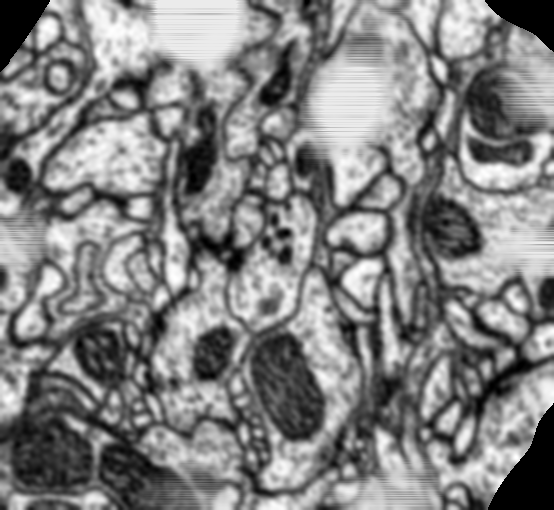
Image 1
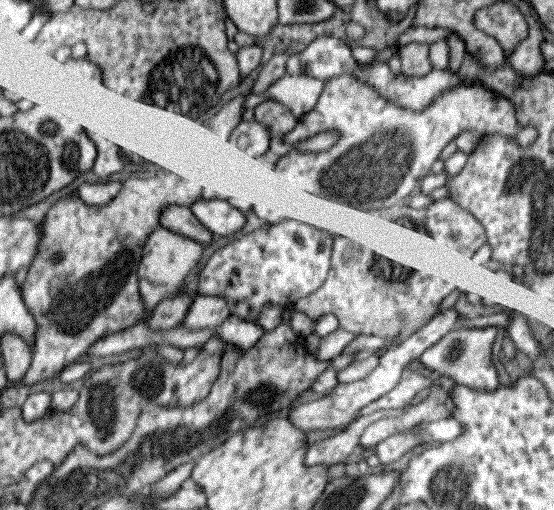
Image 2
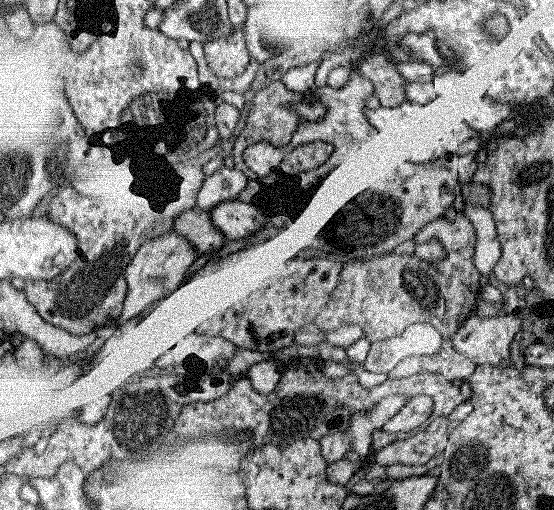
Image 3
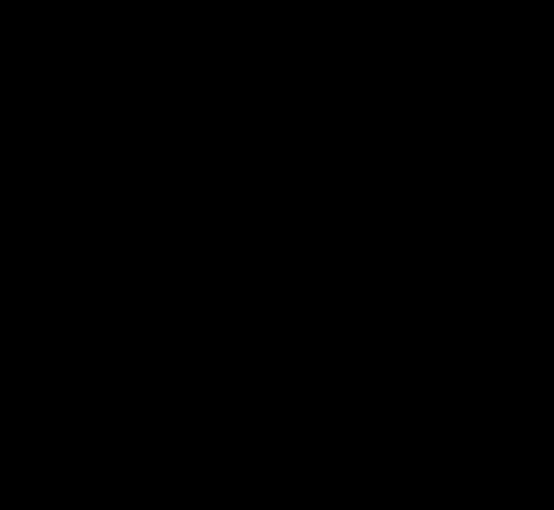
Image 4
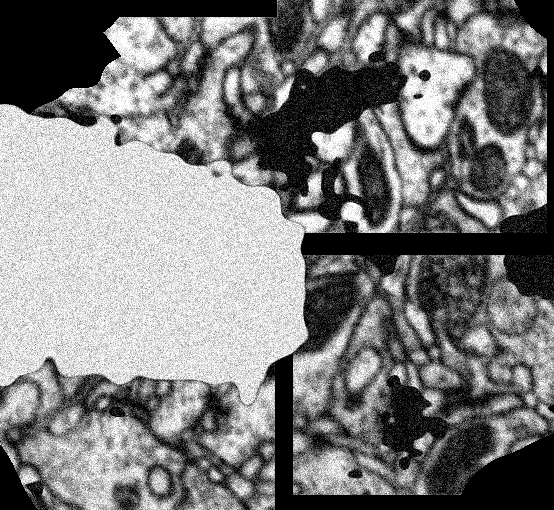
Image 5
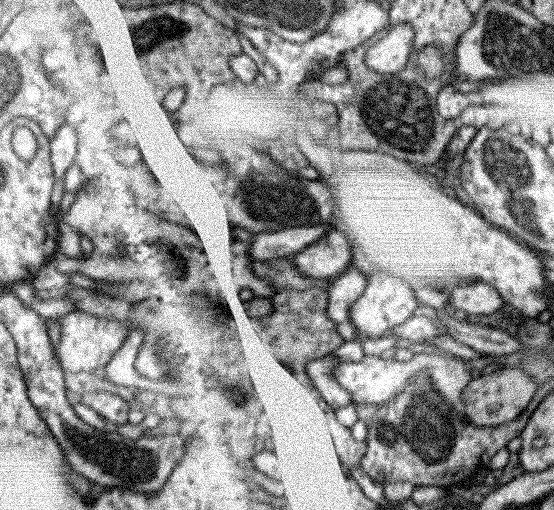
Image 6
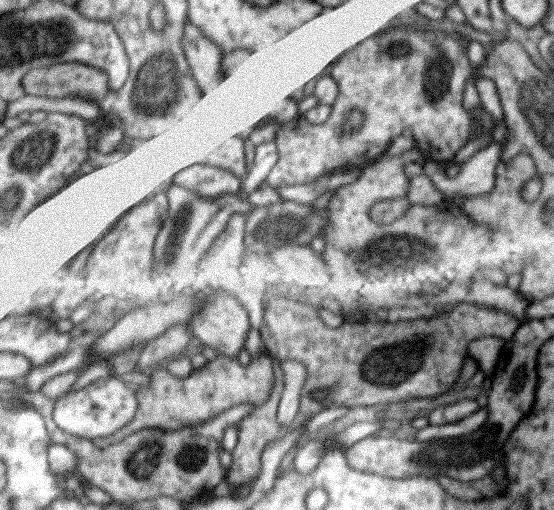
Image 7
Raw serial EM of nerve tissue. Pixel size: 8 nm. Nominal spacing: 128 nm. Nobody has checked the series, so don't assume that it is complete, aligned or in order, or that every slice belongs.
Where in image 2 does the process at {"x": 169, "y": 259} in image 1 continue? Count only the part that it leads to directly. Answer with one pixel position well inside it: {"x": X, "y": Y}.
{"x": 335, "y": 343}

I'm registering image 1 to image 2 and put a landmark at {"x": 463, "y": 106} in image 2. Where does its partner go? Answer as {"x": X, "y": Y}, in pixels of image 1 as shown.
{"x": 286, "y": 470}

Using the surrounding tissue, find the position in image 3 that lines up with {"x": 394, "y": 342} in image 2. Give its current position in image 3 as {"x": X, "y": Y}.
{"x": 418, "y": 360}

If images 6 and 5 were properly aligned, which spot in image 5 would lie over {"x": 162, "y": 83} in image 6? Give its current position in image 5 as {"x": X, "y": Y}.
{"x": 318, "y": 457}

